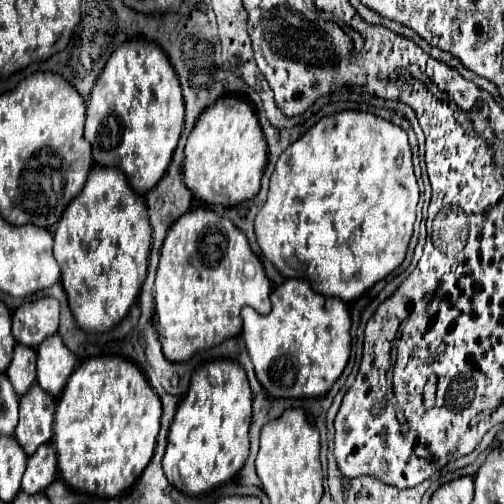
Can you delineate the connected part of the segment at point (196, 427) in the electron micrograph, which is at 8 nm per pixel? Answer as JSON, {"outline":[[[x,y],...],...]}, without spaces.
{"outline":[[[219,359],[193,371],[189,391],[179,403],[167,435],[163,471],[171,485],[187,495],[199,495],[239,473],[249,455],[251,401],[251,387],[239,363]]]}

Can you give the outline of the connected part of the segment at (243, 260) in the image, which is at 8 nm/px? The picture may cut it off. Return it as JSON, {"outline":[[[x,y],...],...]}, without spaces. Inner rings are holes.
{"outline":[[[203,207],[183,213],[169,227],[165,245],[161,249],[153,293],[155,293],[155,315],[157,315],[159,341],[169,361],[187,361],[197,351],[209,349],[213,345],[219,345],[223,339],[239,335],[241,333],[239,313],[243,307],[249,305],[261,315],[267,315],[271,309],[271,301],[269,301],[271,281],[267,279],[257,255],[251,251],[247,237],[227,217],[219,217],[215,211],[203,209]],[[247,265],[253,265],[253,273],[247,271]]]}

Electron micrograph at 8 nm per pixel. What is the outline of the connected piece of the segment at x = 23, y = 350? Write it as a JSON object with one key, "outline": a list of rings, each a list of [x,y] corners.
{"outline":[[[15,345],[13,361],[7,369],[7,377],[13,383],[17,395],[23,395],[29,385],[35,383],[35,351],[27,345]]]}

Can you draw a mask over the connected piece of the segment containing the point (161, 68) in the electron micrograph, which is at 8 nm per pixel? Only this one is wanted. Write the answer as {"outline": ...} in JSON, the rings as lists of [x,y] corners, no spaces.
{"outline":[[[129,39],[125,41],[107,61],[101,71],[87,105],[87,123],[85,123],[85,139],[93,145],[93,159],[97,165],[109,165],[121,169],[131,183],[133,191],[145,195],[157,181],[165,175],[169,161],[173,157],[173,149],[177,147],[181,129],[183,129],[183,93],[177,79],[175,69],[171,67],[165,51],[153,41],[145,39]]]}

